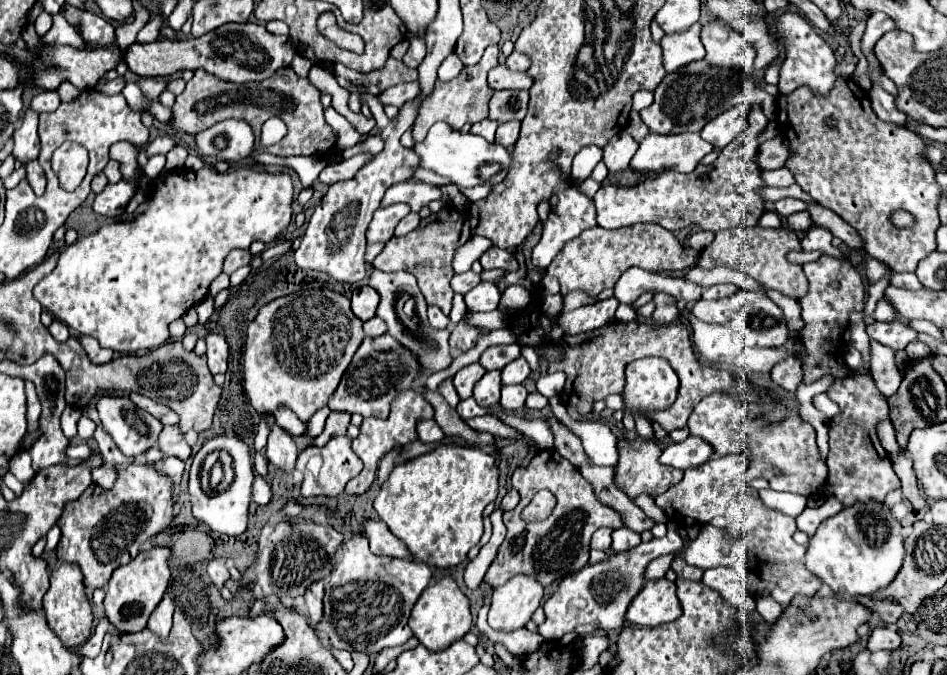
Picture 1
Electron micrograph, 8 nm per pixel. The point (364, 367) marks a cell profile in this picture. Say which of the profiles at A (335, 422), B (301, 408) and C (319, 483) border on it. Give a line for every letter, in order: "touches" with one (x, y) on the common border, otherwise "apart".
A: touches (342, 411)
B: touches (345, 369)
C: apart

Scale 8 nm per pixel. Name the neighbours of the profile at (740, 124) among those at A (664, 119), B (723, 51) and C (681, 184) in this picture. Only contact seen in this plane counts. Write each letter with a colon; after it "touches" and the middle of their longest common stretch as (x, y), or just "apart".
A: touches (717, 115)
B: apart
C: touches (737, 135)

